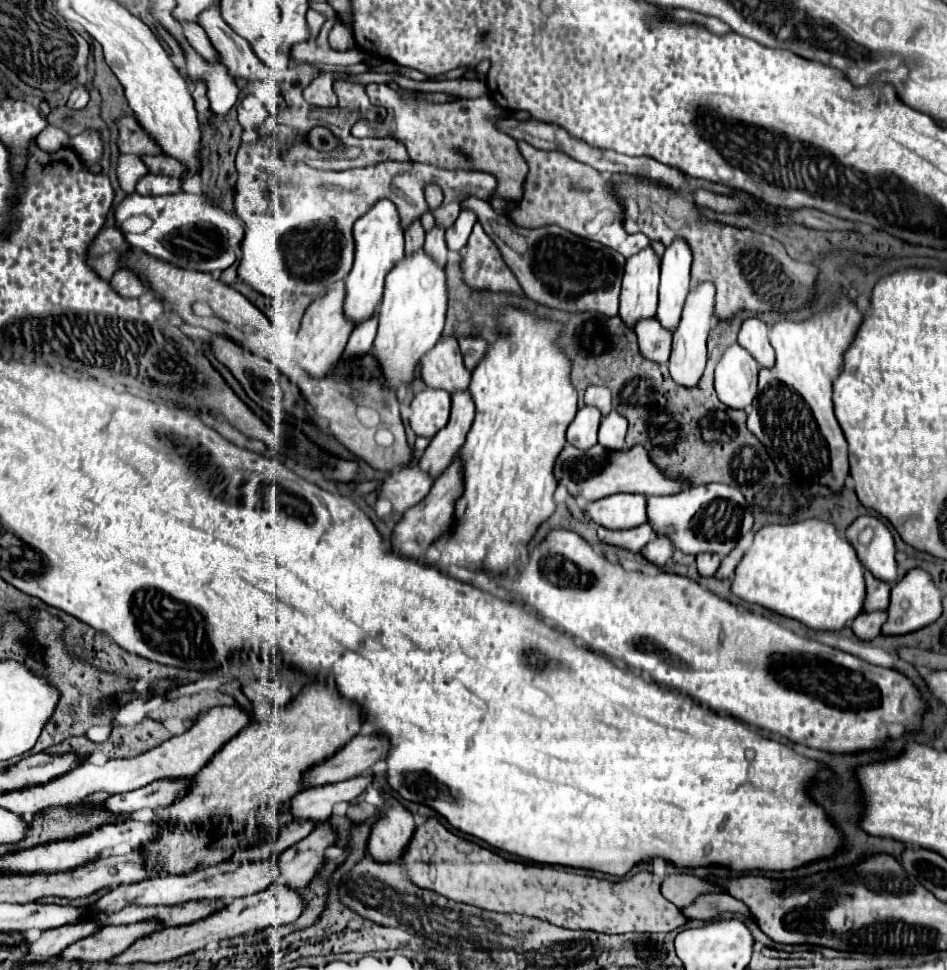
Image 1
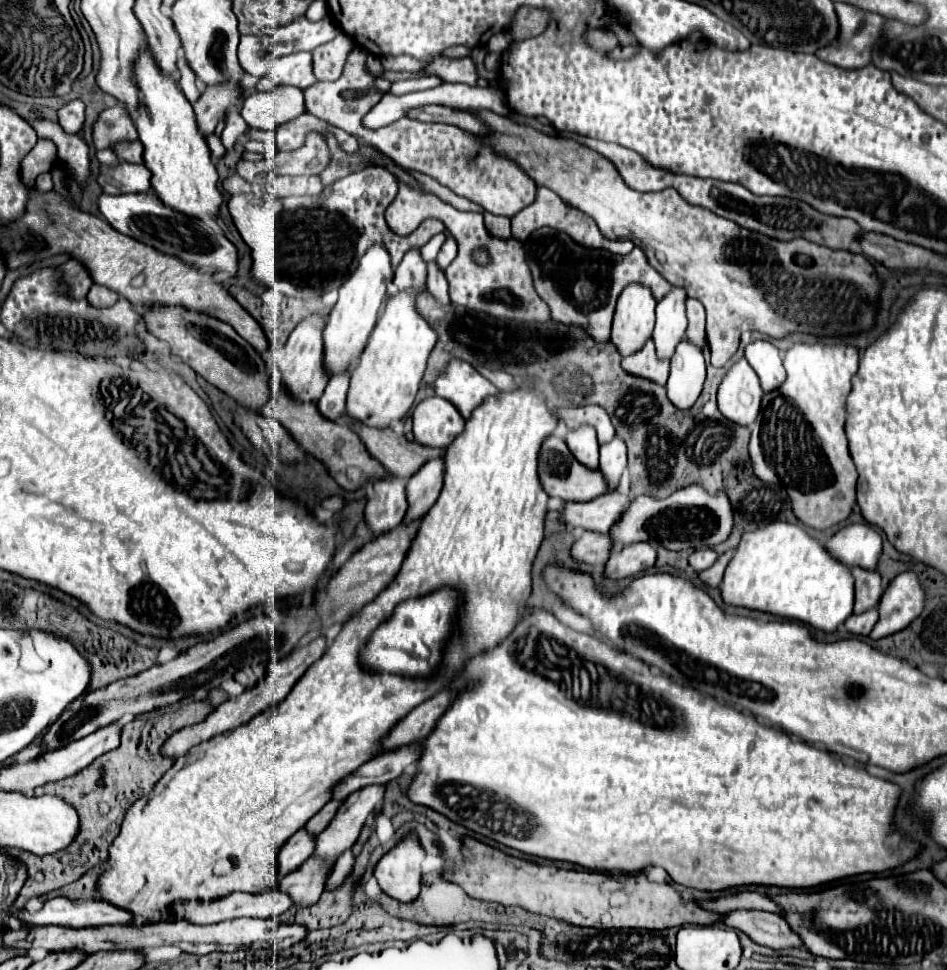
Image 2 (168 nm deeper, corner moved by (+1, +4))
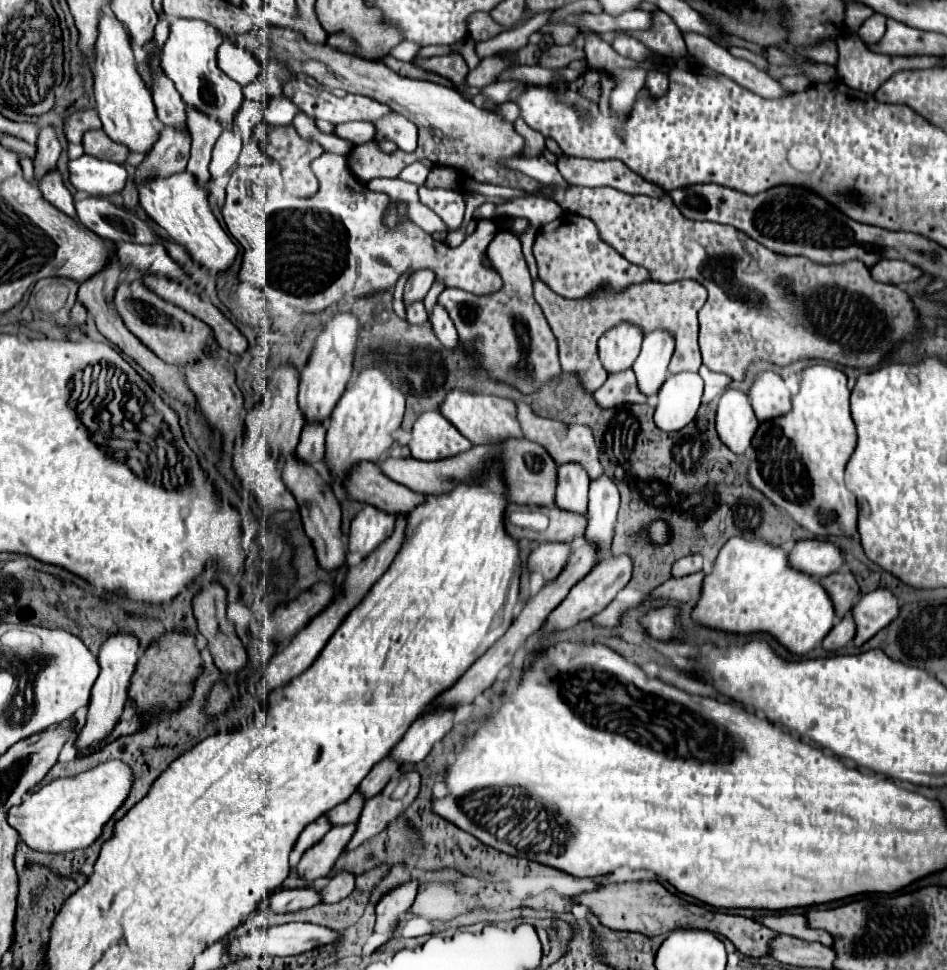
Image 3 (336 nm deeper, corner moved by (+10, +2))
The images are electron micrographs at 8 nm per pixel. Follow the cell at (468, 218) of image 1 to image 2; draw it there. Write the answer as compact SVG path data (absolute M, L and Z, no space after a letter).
M447 237L447 241L443 243L443 247L441 247L441 251L439 251L437 259L435 259L437 267L447 269L449 263L455 259L455 255L457 255L457 241L453 237Z

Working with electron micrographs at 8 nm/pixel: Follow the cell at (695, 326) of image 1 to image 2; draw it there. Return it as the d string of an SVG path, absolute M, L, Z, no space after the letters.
M683 341L671 359L671 375L667 381L669 401L685 411L691 409L703 391L705 383L705 359L701 349Z

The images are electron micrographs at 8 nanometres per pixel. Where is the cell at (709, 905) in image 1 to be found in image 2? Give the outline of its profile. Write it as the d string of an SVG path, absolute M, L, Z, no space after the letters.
M731 911L725 913L725 925L743 931L759 945L779 949L803 949L801 937L791 931L789 923L767 911Z

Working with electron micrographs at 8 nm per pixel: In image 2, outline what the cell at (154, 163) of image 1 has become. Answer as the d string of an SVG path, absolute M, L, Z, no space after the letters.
M117 141L113 147L115 155L129 163L143 163L143 145L141 141Z

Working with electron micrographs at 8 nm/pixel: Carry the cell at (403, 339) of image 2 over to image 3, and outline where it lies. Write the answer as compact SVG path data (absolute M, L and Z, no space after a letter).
M366 367L354 375L336 403L326 433L326 465L338 479L358 461L378 461L392 445L392 433L400 427L406 397L378 367Z

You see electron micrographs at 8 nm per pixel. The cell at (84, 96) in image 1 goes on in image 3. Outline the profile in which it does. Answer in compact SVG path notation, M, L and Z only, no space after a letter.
M54 125L42 127L40 137L38 137L38 153L36 153L36 159L34 159L34 167L36 167L36 181L34 181L34 185L38 183L38 179L46 171L56 167L60 151L62 151L62 147L60 147L60 141L56 137Z

